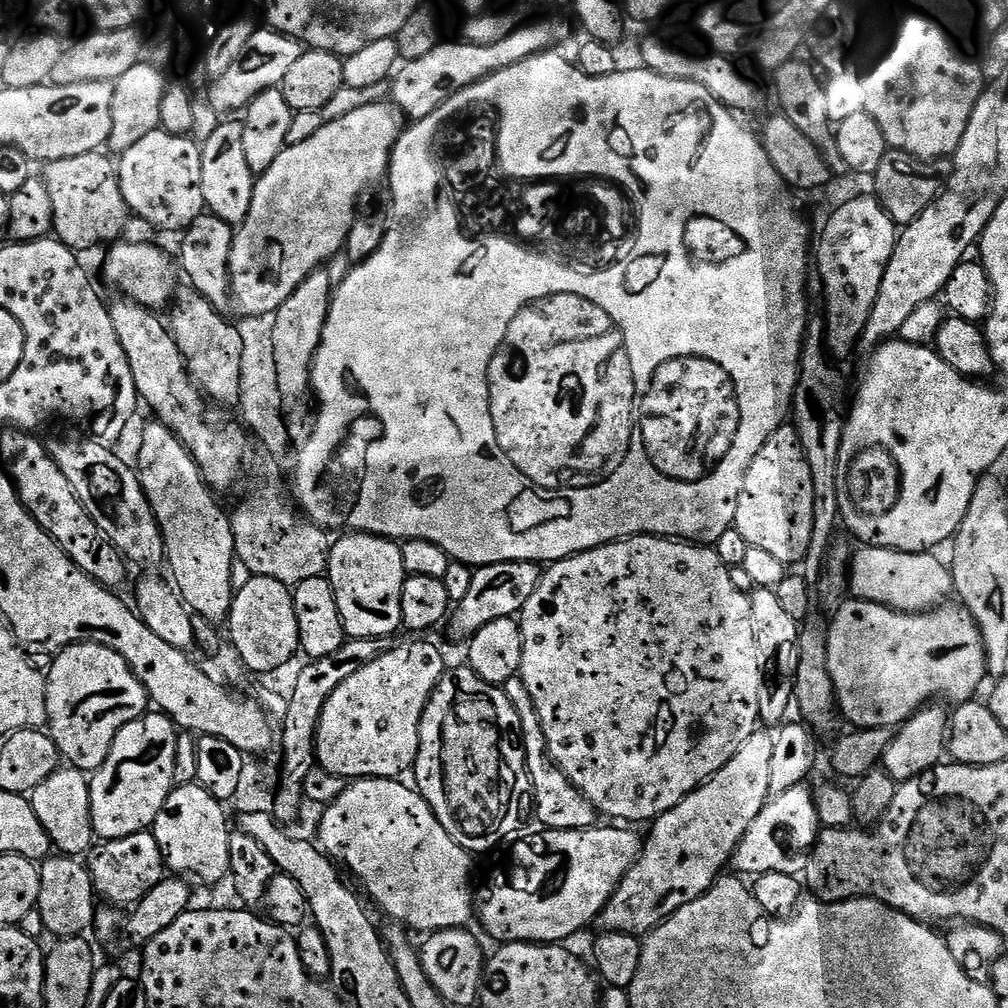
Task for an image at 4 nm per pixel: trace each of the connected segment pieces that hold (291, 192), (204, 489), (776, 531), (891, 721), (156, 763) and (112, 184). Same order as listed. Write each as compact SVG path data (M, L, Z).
M391 102L385 104L360 104L357 108L352 108L349 112L344 112L341 116L329 119L322 126L322 130L318 130L316 134L310 134L310 138L306 138L306 142L298 142L297 144L289 144L282 150L282 154L278 154L278 158L274 158L274 162L270 166L270 170L259 173L256 189L254 190L254 198L250 202L250 210L246 214L243 224L235 229L232 238L232 249L228 255L228 273L232 279L232 298L234 301L235 311L240 311L241 317L252 317L258 315L270 315L278 311L282 306L282 302L286 302L286 298L290 298L290 294L294 294L294 290L298 290L298 286L302 286L302 282L317 268L325 267L336 255L344 252L344 244L348 241L350 234L350 226L357 218L358 205L361 196L369 191L371 184L376 184L384 176L388 164L393 163L392 152L396 148L396 141L400 139L406 128L406 120L399 108Z
M151 422L140 436L140 466L138 473L145 496L156 515L157 526L164 535L164 551L167 567L172 567L176 575L174 587L180 593L181 600L188 605L195 615L206 618L220 626L227 621L232 609L234 583L232 571L238 568L234 530L231 515L216 501L217 493L208 487L200 472L198 462L186 450L186 446L164 424Z
M781 426L774 430L774 434L766 438L762 450L754 454L754 462L750 462L750 470L746 470L746 482L742 482L734 527L738 534L742 534L742 538L746 538L748 547L766 550L786 566L799 565L808 555L810 534L814 530L814 478L810 474L810 466L795 427Z
M848 598L835 612L836 617L827 625L828 673L834 682L843 719L845 716L852 723L849 725L856 728L895 729L937 698L955 702L971 701L980 683L988 676L980 627L959 602L945 602L924 612L900 612L887 604Z
M159 710L149 711L118 730L106 762L90 776L92 830L101 841L130 838L130 834L151 829L176 784L177 735L176 723Z
M98 151L54 160L42 172L46 190L50 190L50 202L54 205L52 232L55 239L61 240L77 254L84 254L95 244L108 246L119 241L130 221L128 206L122 196L117 161L111 155L104 155L103 151Z

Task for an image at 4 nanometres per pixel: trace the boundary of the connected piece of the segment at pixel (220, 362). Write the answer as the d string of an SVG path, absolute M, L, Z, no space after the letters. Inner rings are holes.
M191 290L179 293L172 312L170 331L188 367L188 374L209 401L239 405L242 367L242 336L237 325L228 321L202 294Z

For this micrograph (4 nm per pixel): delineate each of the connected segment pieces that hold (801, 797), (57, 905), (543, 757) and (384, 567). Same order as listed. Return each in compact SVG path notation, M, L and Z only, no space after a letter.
M807 783L790 786L790 790L782 790L782 794L772 796L762 806L758 818L750 822L750 830L742 834L742 842L734 850L730 861L733 873L741 877L759 878L767 872L786 874L793 878L807 873L808 854L820 837L822 825L816 809L816 797Z
M63 854L49 856L40 864L40 881L42 882L42 890L38 894L36 907L42 914L45 933L51 934L53 932L56 938L79 937L81 934L87 933L87 928L89 931L93 927L98 900L92 887L92 873L88 871L87 863L83 859Z
M519 675L507 680L502 687L520 715L520 733L524 735L524 753L528 763L528 773L532 779L535 819L540 819L544 828L557 828L558 830L593 827L598 819L596 807L552 761L552 755L548 752L548 743L542 730L542 722L538 718L538 710L534 708L534 702L526 686L520 681Z
M348 532L341 536L344 537L337 539L332 545L326 575L336 591L338 614L344 623L344 635L354 640L392 638L402 628L402 586L406 573L402 566L400 544L386 536L372 536L369 532Z

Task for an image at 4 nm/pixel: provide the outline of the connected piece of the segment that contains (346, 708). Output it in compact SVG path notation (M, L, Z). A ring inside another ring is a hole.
M412 638L409 644L400 644L389 647L387 652L374 658L374 662L370 662L370 666L362 666L362 670L354 670L354 674L350 674L350 678L346 678L346 682L342 682L342 686L338 686L338 690L334 690L334 694L330 694L330 698L326 702L326 706L322 710L322 718L318 722L318 730L316 731L316 758L321 768L327 768L329 772L333 772L335 776L343 776L345 778L400 778L403 772L415 765L418 758L418 750L420 749L420 723L422 722L422 714L426 710L426 706L430 702L430 698L434 694L434 690L438 686L438 682L444 677L446 665L444 665L444 656L432 644L427 644L424 638Z

